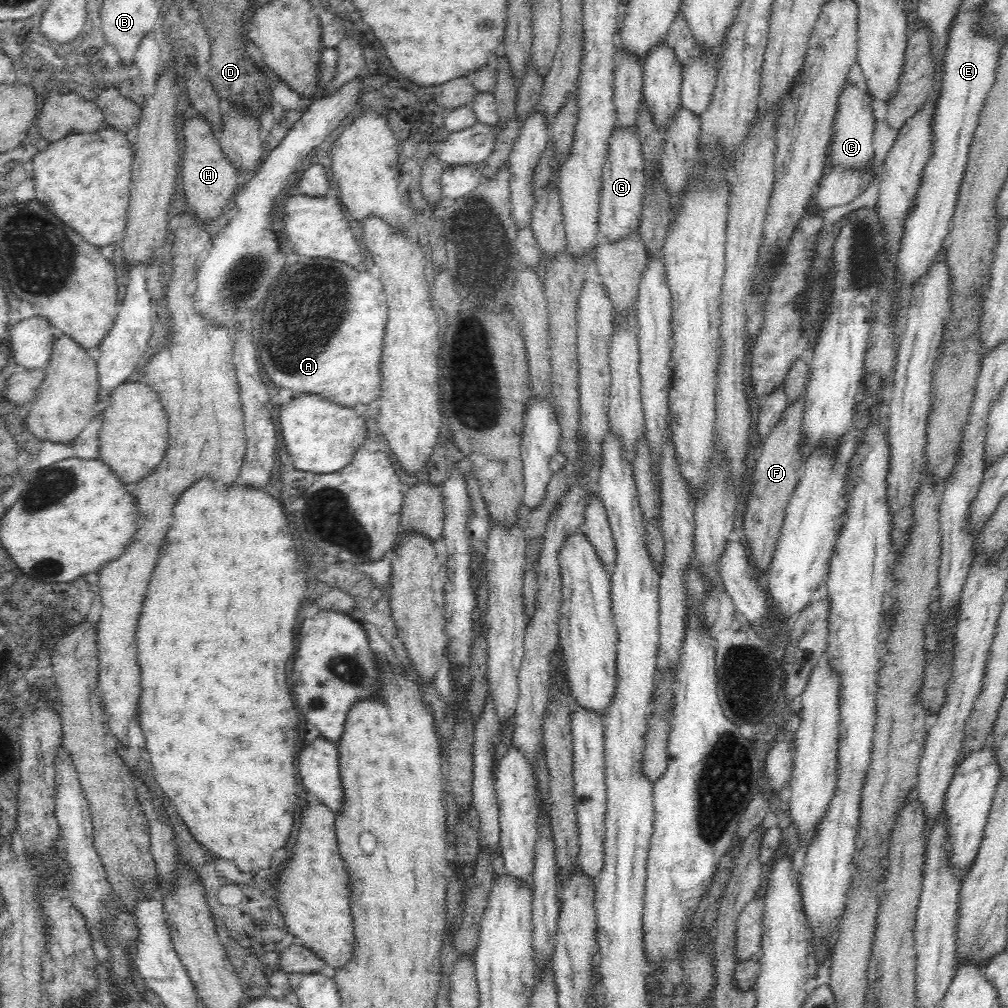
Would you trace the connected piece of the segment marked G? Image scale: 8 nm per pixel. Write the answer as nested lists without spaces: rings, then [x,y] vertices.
[[[616,122],[606,143],[606,156],[602,164],[601,194],[598,210],[598,230],[608,242],[614,242],[638,230],[642,216],[645,180],[645,162],[638,135],[638,127],[622,127]]]

